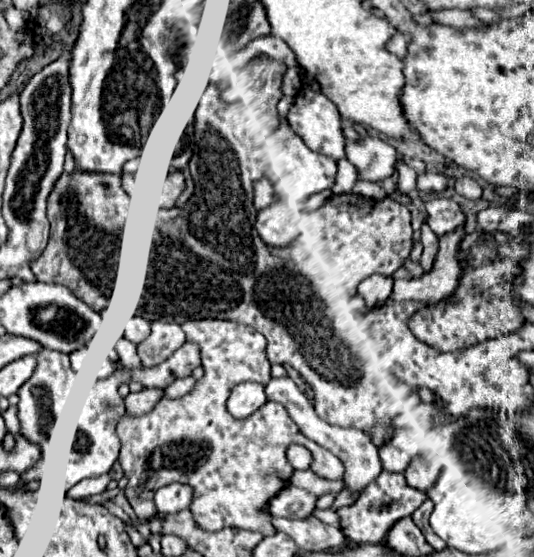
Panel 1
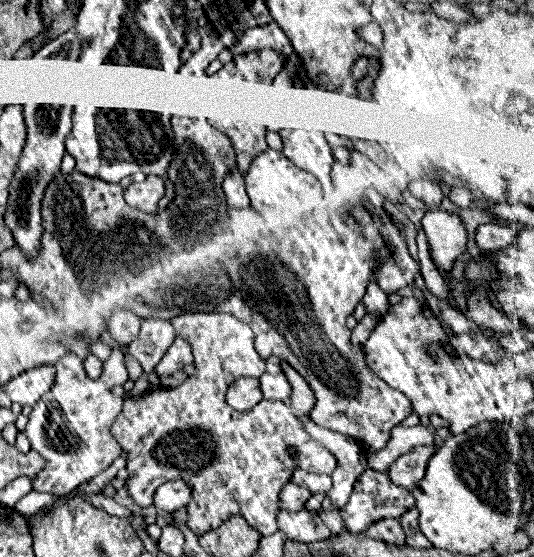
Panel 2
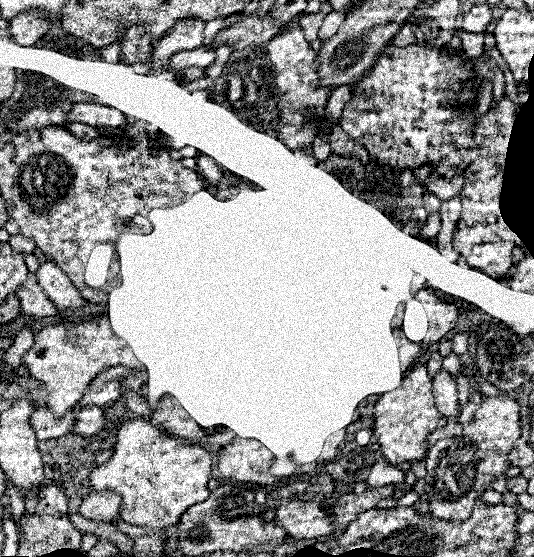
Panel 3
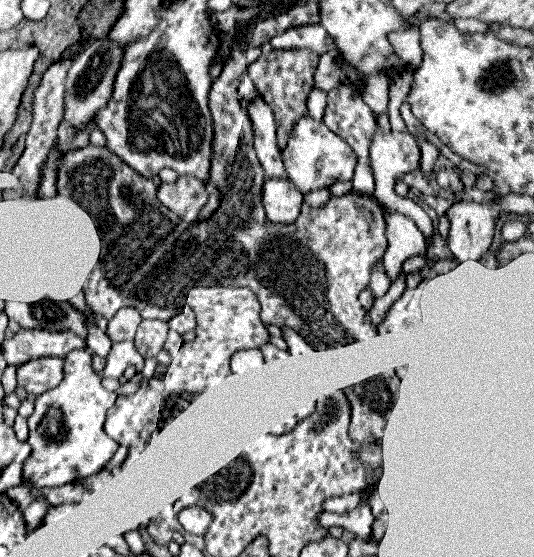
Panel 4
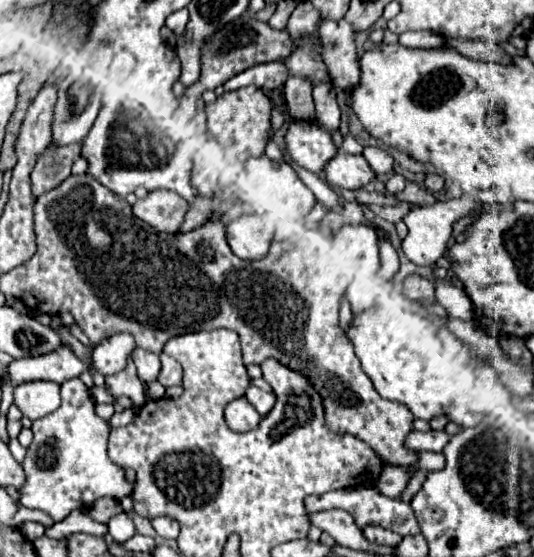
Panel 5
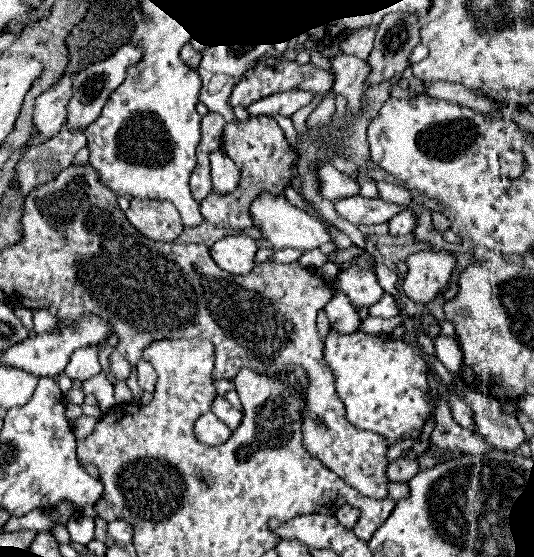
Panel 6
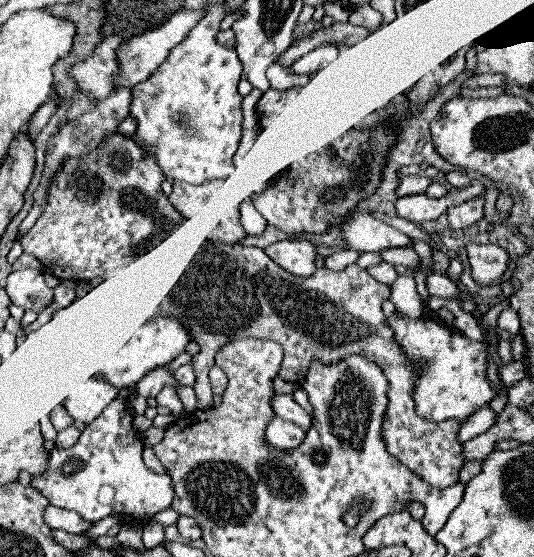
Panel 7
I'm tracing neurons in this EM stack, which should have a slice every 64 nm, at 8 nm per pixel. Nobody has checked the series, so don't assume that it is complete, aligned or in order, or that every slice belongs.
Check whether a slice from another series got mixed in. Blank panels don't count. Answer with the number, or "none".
3

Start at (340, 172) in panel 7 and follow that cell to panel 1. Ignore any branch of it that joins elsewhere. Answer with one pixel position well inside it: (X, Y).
(258, 86)

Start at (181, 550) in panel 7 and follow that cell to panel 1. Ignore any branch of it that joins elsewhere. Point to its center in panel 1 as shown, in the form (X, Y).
(171, 546)

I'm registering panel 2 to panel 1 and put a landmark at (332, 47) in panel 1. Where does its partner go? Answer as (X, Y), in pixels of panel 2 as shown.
(324, 31)

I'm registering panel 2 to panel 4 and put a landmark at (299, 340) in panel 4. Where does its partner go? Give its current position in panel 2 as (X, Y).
(289, 362)

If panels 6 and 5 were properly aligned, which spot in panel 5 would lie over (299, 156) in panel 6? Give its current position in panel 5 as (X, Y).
(286, 125)

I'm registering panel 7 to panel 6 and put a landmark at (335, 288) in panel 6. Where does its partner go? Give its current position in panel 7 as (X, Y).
(401, 285)

